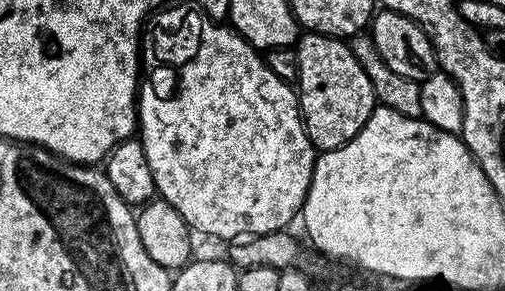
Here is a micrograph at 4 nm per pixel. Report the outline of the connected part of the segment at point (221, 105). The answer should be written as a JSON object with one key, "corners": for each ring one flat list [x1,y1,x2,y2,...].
{"corners":[[204,20,202,23,202,31,198,31,196,35,196,51,186,59,186,63,182,63,175,70,176,78,168,85,168,90,164,93,164,77,157,75,154,79,154,83,145,83,141,80,138,86,138,139,144,144,144,150,146,151,146,163,150,163,150,171,154,175,154,183,156,184,156,192,163,200,170,203,170,207,174,207,174,211,178,211,178,215,182,215,182,219,186,219,189,230,195,231,197,234,205,233,208,237,232,237,228,239,240,239,245,235,255,235,257,233,278,233,289,228,288,224,292,220,297,220,298,214,304,208,304,200,308,194,308,188,312,182,312,168,316,165,316,159,318,156,317,150,313,149,310,139,306,135,304,130,304,121,300,118,300,99,297,90,293,86,282,83,282,79,278,79,278,75,274,75,274,71,270,71,270,67,264,62,263,56,257,50,253,49,252,44,249,41,244,40,235,29,229,27,224,23,213,23,211,20]]}

